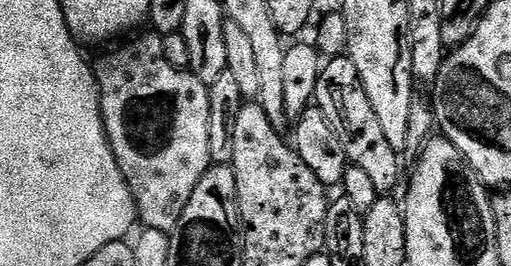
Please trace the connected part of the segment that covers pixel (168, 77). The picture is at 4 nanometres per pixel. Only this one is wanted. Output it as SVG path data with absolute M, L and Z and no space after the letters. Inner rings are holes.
M147 33L148 35L140 35L137 39L132 39L129 43L121 45L117 51L108 51L100 60L95 60L94 70L96 73L96 85L100 89L100 112L104 118L104 128L106 129L106 137L108 143L112 146L114 157L118 161L118 165L122 169L122 173L128 182L128 188L132 194L132 200L136 203L136 213L139 222L144 227L150 229L158 229L159 231L171 231L178 225L178 217L182 217L182 213L186 209L186 201L190 201L190 193L194 193L194 185L198 185L198 181L202 181L202 177L208 172L208 168L212 163L210 157L210 97L206 84L198 81L198 77L194 77L191 71L181 69L170 65L170 61L166 61L164 56L164 36L159 33Z

